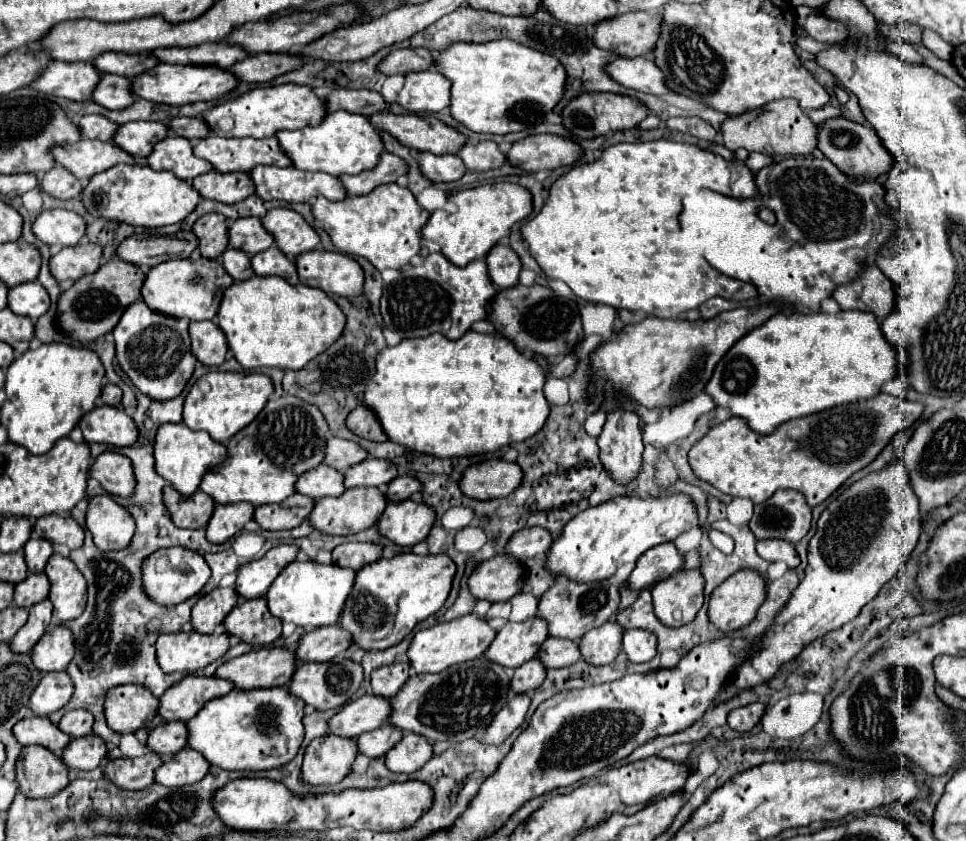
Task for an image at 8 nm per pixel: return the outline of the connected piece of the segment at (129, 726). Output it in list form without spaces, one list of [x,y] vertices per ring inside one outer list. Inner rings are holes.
[[[122,684],[112,688],[112,692],[108,692],[108,700],[104,700],[104,714],[106,714],[106,722],[114,732],[136,732],[140,730],[148,720],[154,718],[158,708],[158,698],[152,696],[152,692],[144,686],[138,684]]]

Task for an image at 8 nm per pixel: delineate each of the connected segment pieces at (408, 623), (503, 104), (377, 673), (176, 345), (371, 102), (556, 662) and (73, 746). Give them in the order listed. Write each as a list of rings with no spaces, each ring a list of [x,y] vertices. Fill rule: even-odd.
[[[396,554],[392,558],[380,558],[356,572],[356,580],[348,600],[344,602],[344,614],[340,626],[350,632],[352,644],[366,652],[384,650],[402,642],[418,622],[438,612],[452,588],[456,566],[448,556],[416,556]]]
[[[494,40],[484,44],[450,44],[434,60],[434,68],[452,82],[450,90],[450,114],[462,126],[472,132],[484,134],[508,134],[526,130],[542,122],[544,114],[550,112],[564,94],[566,72],[564,66],[548,54],[532,50],[528,46],[516,44],[514,40]]]
[[[388,664],[382,668],[376,668],[372,672],[372,694],[390,700],[408,680],[410,666],[408,664]]]
[[[138,300],[124,310],[122,320],[112,332],[120,368],[128,374],[132,384],[146,396],[152,396],[152,400],[176,398],[194,372],[196,358],[190,352],[188,324],[190,320],[158,314]]]
[[[334,88],[326,96],[326,112],[336,112],[336,110],[346,110],[352,114],[362,114],[370,116],[374,112],[386,110],[386,102],[382,94],[360,88],[360,90],[348,90],[348,88]]]
[[[546,638],[538,652],[540,662],[544,668],[564,668],[570,664],[576,664],[580,660],[578,644],[572,640],[560,640],[560,638]]]
[[[98,736],[72,738],[62,752],[62,762],[74,770],[94,770],[106,762],[106,744]]]

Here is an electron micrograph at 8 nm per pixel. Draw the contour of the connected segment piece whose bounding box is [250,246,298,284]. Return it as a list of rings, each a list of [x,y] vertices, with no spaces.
[[[276,246],[254,254],[250,260],[256,276],[280,276],[290,284],[298,284],[298,274],[296,274],[296,264],[288,260]]]

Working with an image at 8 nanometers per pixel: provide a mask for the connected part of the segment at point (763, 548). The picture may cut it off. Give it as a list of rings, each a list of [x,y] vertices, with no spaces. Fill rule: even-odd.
[[[760,540],[756,544],[758,556],[762,556],[766,562],[786,562],[788,568],[796,568],[800,564],[800,558],[794,550],[794,546],[786,540]]]

